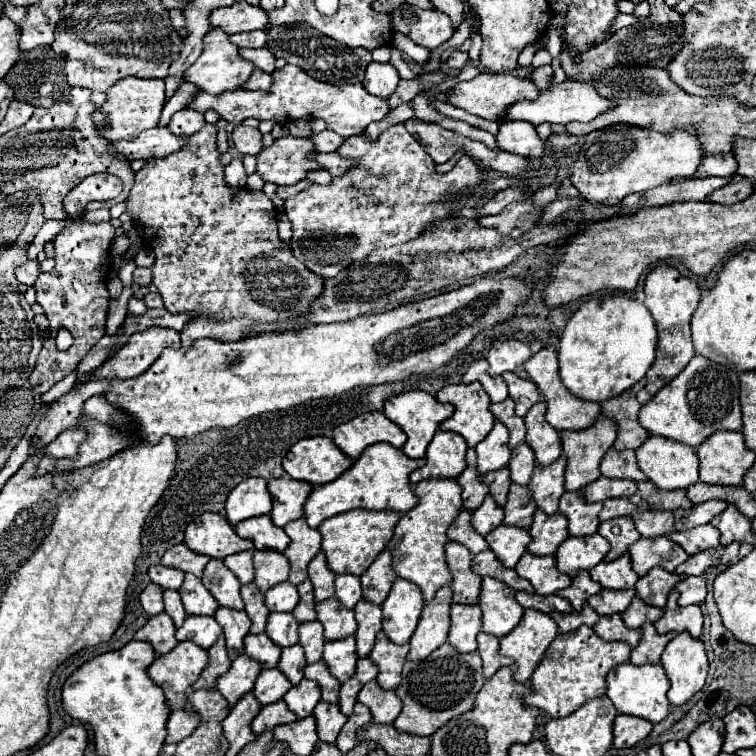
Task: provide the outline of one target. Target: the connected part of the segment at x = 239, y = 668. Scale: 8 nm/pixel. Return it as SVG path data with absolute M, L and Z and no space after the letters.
M240 654L232 662L230 670L226 674L222 674L222 678L216 684L216 690L228 700L230 706L234 706L246 692L252 690L260 670L262 670L262 666L254 658Z

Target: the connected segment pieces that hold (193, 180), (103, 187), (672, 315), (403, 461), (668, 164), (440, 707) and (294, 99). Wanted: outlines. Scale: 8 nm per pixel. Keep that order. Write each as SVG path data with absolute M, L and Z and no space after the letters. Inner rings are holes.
M206 124L200 132L186 138L186 144L184 144L186 148L180 148L176 154L170 154L164 158L150 158L142 166L142 170L136 172L136 182L126 200L126 210L132 214L134 222L144 226L144 240L150 240L150 246L156 254L156 262L152 266L152 282L156 284L156 288L164 300L164 306L170 312L196 312L198 314L198 318L194 322L188 322L184 326L184 330L180 332L182 348L190 348L192 342L196 342L198 338L204 338L204 336L218 338L222 342L234 342L234 340L240 340L242 336L248 336L248 330L260 322L288 322L296 314L306 314L306 310L310 308L308 302L312 302L324 290L324 280L320 276L316 276L314 272L310 272L302 262L298 262L294 258L292 250L278 238L278 228L276 228L278 220L276 220L276 208L274 208L272 200L262 190L254 192L250 188L230 188L224 182L224 166L220 162L220 152L216 148L216 132L218 132L216 124Z
M92 174L88 178L84 178L78 186L74 186L68 196L64 198L64 210L66 210L66 220L68 224L54 236L54 252L56 252L56 266L46 272L46 274L40 274L36 278L36 302L44 308L44 314L48 316L50 320L50 338L44 342L44 348L40 350L38 354L38 362L36 362L36 368L32 370L28 382L30 386L38 392L38 394L44 394L48 392L56 382L60 382L64 376L68 376L70 372L76 370L76 366L80 364L80 360L84 358L84 354L106 334L106 314L108 314L108 302L110 302L110 296L108 296L108 290L106 290L106 278L108 278L108 272L110 272L110 266L112 266L112 256L110 256L110 244L112 240L116 238L116 230L112 224L88 224L82 220L84 216L84 208L86 204L91 201L107 201L110 198L116 198L118 194L122 192L122 182L120 178L112 176L112 174ZM60 326L66 326L72 336L74 336L74 344L66 350L66 352L60 352L56 348L56 332Z
M660 264L646 276L644 284L644 304L652 312L658 328L658 350L652 368L646 374L646 390L654 396L662 386L666 386L694 356L694 344L690 338L690 318L700 302L698 286L682 276L674 266Z
M374 444L364 450L364 454L346 470L336 482L328 482L328 486L318 486L306 500L304 512L310 528L318 528L326 518L332 518L340 512L348 512L354 508L366 510L394 510L394 512L408 512L416 506L418 498L410 488L410 474L424 466L426 458L412 460L400 448L392 444Z
M618 124L604 130L594 130L582 138L570 182L580 190L586 202L594 206L616 206L628 194L668 184L676 176L694 176L702 158L704 152L700 150L698 138L686 130L660 134L654 130Z
M448 642L436 648L426 660L406 662L402 670L402 682L396 688L404 708L396 718L394 726L408 734L432 736L440 726L444 726L454 716L468 712L474 706L474 698L484 686L486 678L482 674L482 660L478 652L460 654Z
M286 64L282 70L272 72L274 84L268 92L248 92L248 90L234 90L228 94L218 94L212 96L208 92L196 92L188 108L198 110L198 112L208 112L214 110L222 120L232 122L232 124L242 124L246 118L258 118L258 120L272 120L272 122L292 122L292 120L314 120L322 118L330 130L336 134L348 138L354 134L362 134L370 122L384 120L386 114L390 112L388 102L382 98L376 98L364 90L362 84L344 84L344 86L334 86L326 82L318 82L304 74L298 66Z

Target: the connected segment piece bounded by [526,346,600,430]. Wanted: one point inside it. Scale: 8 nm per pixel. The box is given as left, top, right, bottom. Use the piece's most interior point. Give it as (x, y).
(565, 412)

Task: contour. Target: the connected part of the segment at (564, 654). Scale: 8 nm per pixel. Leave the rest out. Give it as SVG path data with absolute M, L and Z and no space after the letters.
M580 626L574 632L558 634L550 644L544 660L532 674L532 694L524 698L524 704L536 706L552 718L564 718L578 710L584 702L606 694L606 676L612 668L628 662L632 648L624 642L606 642L588 626Z

